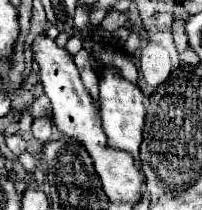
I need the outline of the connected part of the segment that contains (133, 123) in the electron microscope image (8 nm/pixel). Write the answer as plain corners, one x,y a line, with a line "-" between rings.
103,70
99,76
99,102
101,102
101,120
103,120
103,132
109,138
109,146
115,150
125,150
133,158
139,156
141,146
141,132
143,132
143,120
145,120
145,108
143,108
143,92
137,84
131,84
119,74
113,74
113,70

